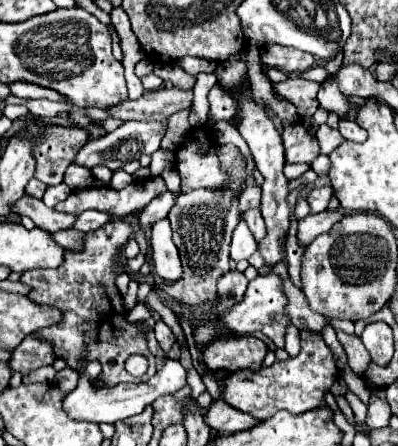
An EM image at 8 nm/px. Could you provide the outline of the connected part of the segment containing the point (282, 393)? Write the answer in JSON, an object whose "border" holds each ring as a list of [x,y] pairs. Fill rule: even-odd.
{"border":[[[300,334],[300,338],[302,338],[302,352],[296,358],[290,358],[286,362],[274,362],[274,366],[270,368],[264,366],[262,370],[252,372],[252,374],[244,370],[240,374],[226,376],[222,398],[230,406],[252,414],[258,420],[268,420],[278,410],[302,414],[302,412],[314,410],[316,406],[322,406],[324,394],[330,390],[330,386],[334,384],[340,372],[322,336],[316,338],[316,334]]]}

